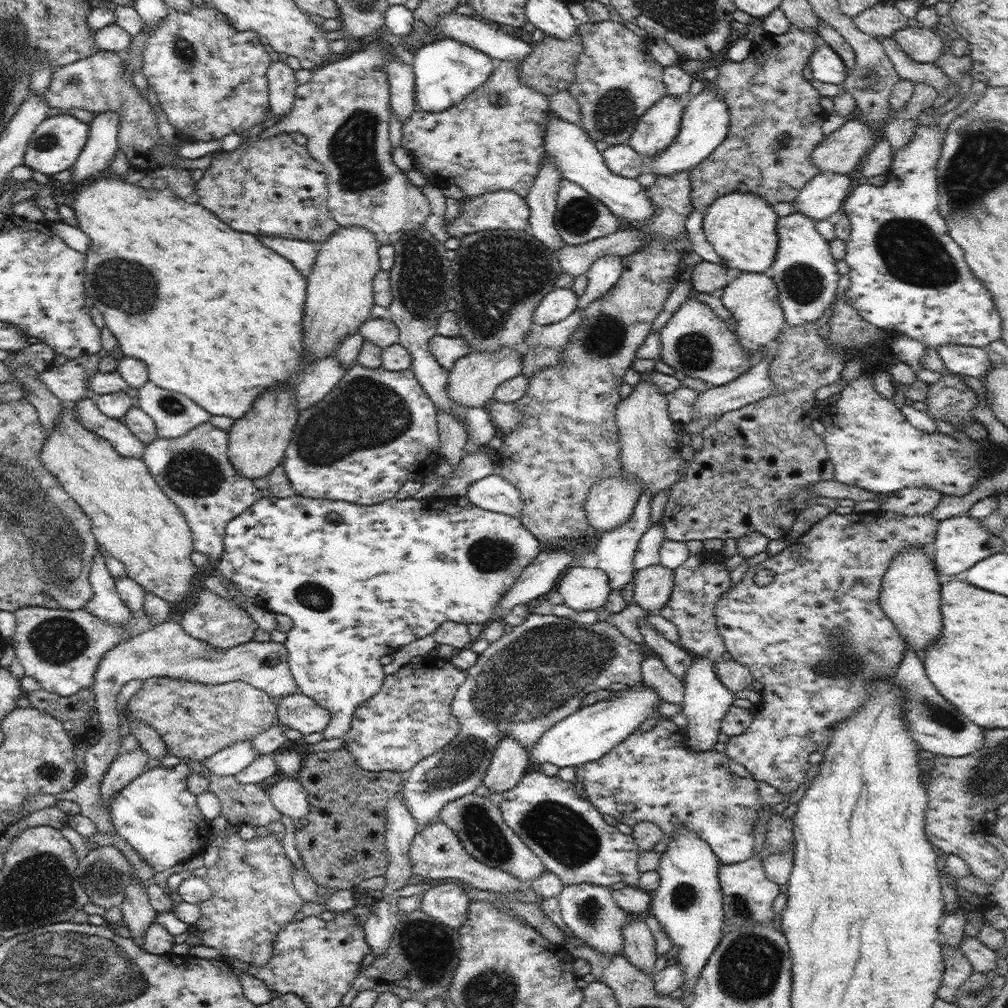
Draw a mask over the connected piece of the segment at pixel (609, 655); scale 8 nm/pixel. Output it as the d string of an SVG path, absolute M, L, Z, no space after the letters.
M530 613L530 616L513 630L504 633L478 656L477 662L466 671L466 680L456 691L452 702L452 715L458 719L458 734L436 754L423 758L414 765L404 788L399 789L409 813L423 828L438 819L445 804L472 794L485 779L493 752L504 736L515 737L528 752L541 736L556 723L582 708L588 693L604 690L613 683L637 685L642 679L644 654L640 644L635 644L607 621L582 624L554 613L548 615Z

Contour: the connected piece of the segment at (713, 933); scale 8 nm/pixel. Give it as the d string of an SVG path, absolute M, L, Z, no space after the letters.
M680 827L675 835L668 838L666 851L659 860L657 871L660 884L652 892L650 914L664 926L673 944L682 947L682 951L671 959L671 963L680 965L685 972L681 989L687 993L680 999L685 1007L692 1003L697 978L723 937L725 915L719 879L720 861L709 844L686 827Z

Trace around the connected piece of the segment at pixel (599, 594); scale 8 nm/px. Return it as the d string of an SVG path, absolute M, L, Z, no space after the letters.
M582 565L569 566L554 589L554 596L570 608L597 610L608 600L609 576L603 570Z

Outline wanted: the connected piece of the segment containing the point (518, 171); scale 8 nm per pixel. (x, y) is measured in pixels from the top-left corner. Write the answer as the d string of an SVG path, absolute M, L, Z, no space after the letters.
M520 60L496 61L497 67L487 82L473 90L456 106L442 112L416 109L412 116L402 122L401 146L414 158L415 169L422 172L428 183L439 189L456 185L462 189L463 199L472 199L488 192L508 190L528 197L545 154L544 135L549 114L549 97L535 88L526 86L519 79Z

